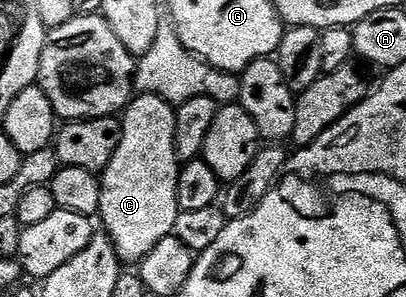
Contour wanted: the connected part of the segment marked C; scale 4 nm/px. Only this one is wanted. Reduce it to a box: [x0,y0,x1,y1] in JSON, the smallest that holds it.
[98,94,180,266]

